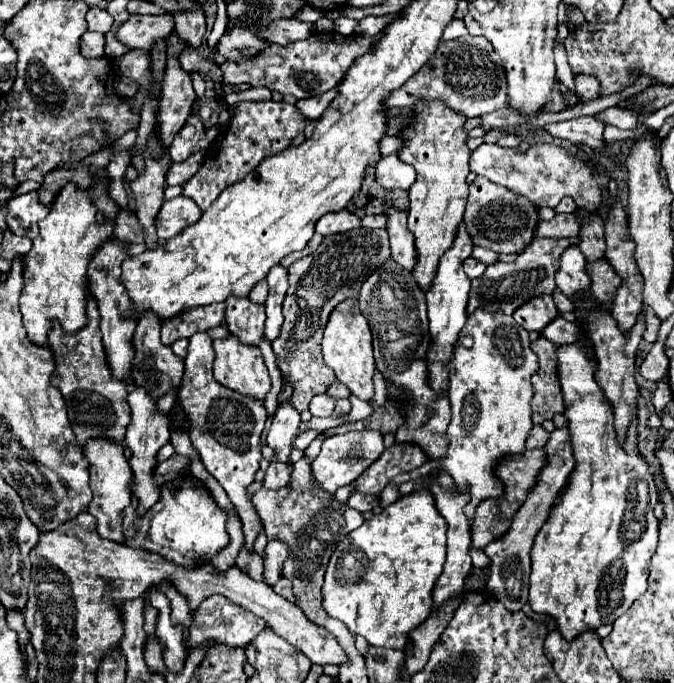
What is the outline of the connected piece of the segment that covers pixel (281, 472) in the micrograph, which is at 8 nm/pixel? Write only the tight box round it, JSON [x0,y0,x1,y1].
[263,461,291,489]

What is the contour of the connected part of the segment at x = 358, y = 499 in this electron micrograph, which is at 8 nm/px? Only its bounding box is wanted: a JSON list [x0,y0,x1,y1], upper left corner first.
[347,493,379,513]

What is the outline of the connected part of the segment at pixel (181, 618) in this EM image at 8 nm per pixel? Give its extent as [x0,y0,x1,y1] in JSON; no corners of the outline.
[159,583,193,629]

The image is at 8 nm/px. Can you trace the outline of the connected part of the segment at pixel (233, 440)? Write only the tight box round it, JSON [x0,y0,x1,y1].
[179,333,267,545]

